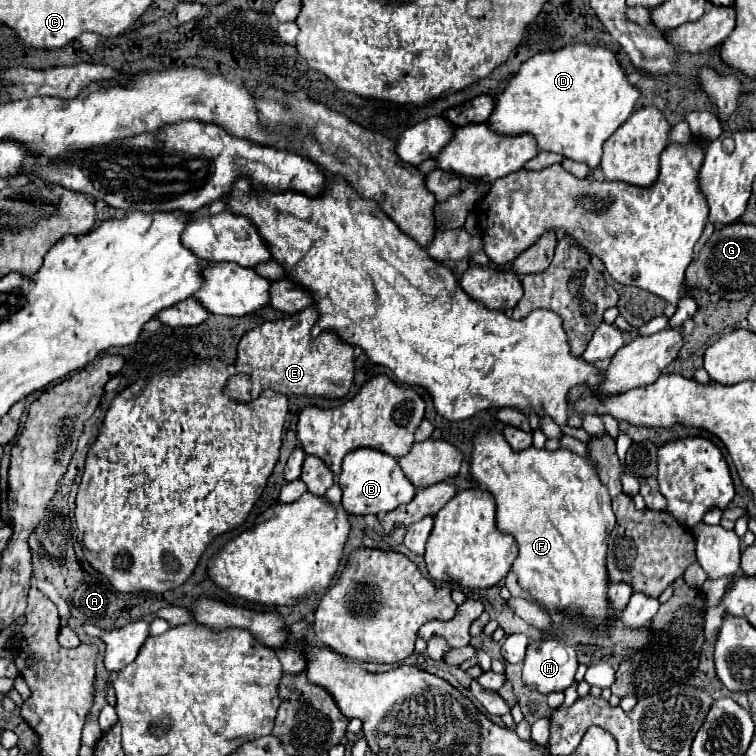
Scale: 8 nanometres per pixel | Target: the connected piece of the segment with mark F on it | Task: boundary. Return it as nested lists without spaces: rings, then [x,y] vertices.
[[[481,427],[473,437],[469,471],[473,479],[479,485],[485,485],[485,489],[495,497],[499,533],[513,535],[519,547],[519,555],[511,571],[517,575],[517,583],[529,599],[539,603],[547,613],[569,615],[589,633],[599,633],[601,625],[611,627],[621,619],[623,611],[615,609],[607,597],[609,573],[605,567],[607,537],[615,527],[615,515],[605,485],[601,485],[597,473],[593,473],[593,467],[585,457],[579,457],[569,449],[547,451],[527,447],[523,451],[513,451],[501,431]]]

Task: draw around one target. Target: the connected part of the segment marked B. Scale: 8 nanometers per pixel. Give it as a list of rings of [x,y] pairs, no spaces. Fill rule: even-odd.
[[[355,449],[353,453],[347,453],[337,483],[343,491],[343,509],[353,515],[387,513],[401,503],[409,503],[415,495],[415,487],[403,475],[397,459],[375,449]]]

